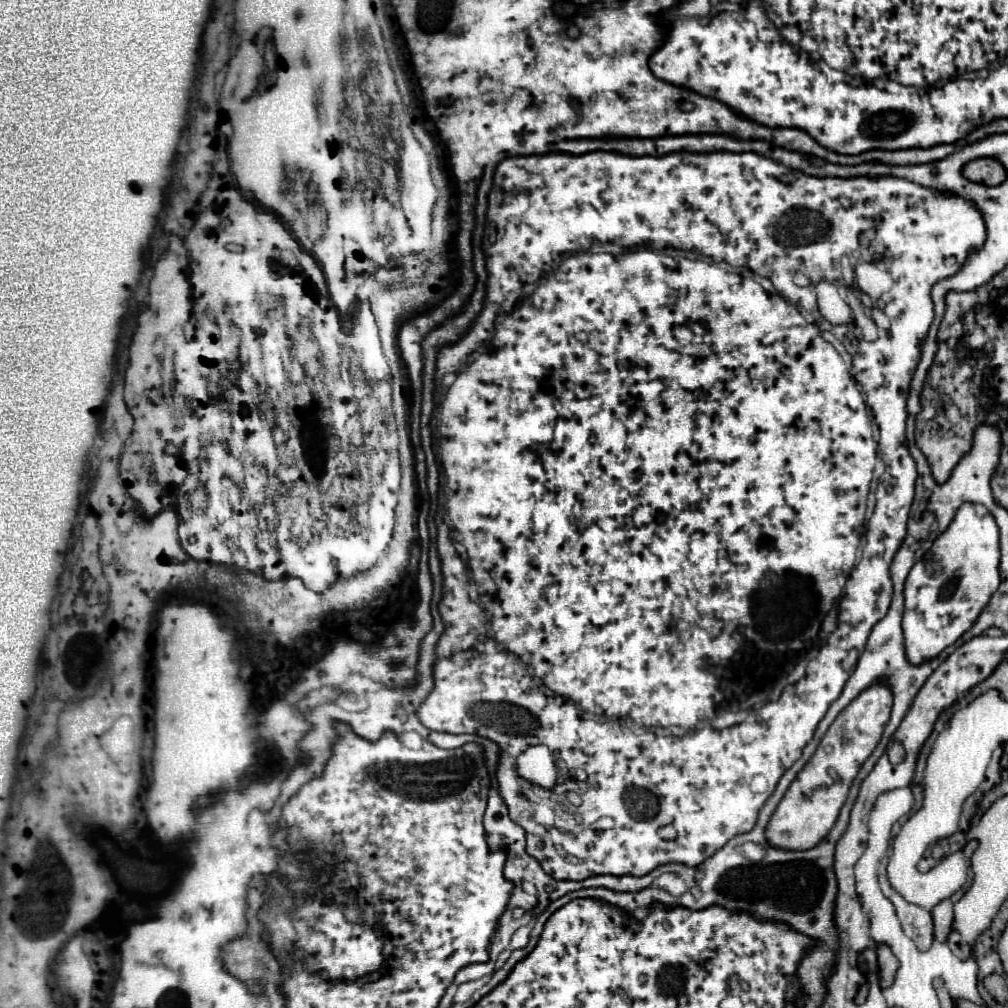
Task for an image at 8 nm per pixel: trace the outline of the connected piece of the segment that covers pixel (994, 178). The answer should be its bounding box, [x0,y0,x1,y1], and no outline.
[963,158,1007,186]

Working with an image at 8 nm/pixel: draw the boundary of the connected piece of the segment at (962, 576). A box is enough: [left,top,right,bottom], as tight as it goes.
[903,504,999,664]

